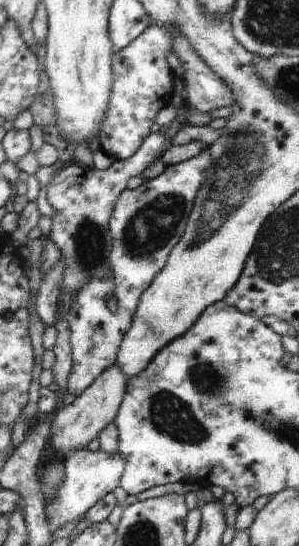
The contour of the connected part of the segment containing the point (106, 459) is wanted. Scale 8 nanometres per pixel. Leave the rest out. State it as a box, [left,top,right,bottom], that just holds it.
[47,448,126,529]

